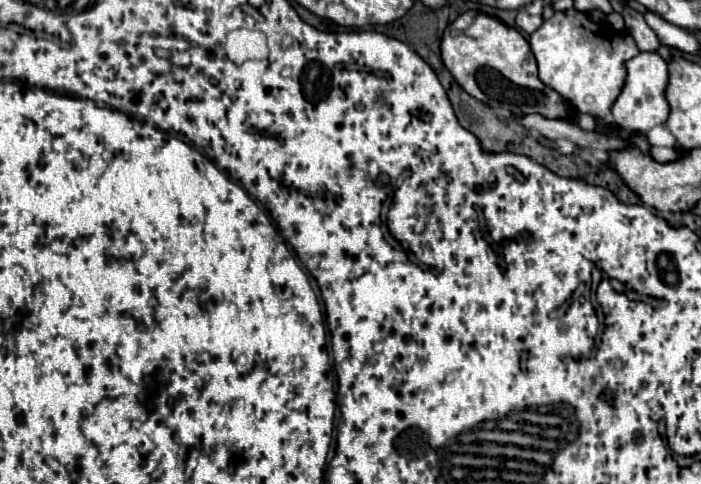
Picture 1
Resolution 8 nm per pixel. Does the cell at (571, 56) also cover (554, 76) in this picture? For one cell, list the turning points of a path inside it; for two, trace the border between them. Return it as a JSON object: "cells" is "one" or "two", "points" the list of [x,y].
{"cells":"one","points":[[556,77]]}

